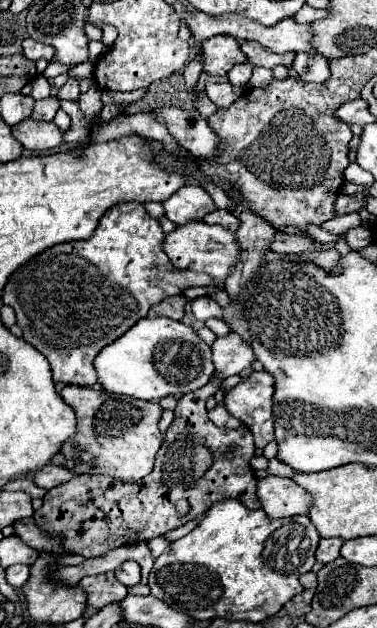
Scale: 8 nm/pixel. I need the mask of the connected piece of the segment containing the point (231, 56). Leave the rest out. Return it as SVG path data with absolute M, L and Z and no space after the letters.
M217 35L217 37L201 43L201 61L203 61L205 73L223 77L233 65L245 63L247 59L245 59L245 53L241 51L237 39Z

